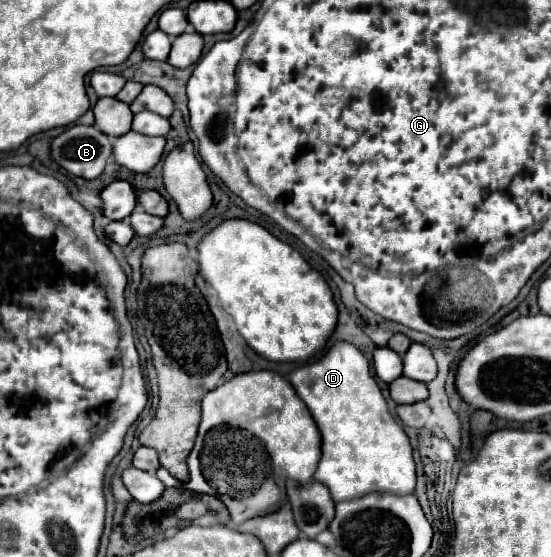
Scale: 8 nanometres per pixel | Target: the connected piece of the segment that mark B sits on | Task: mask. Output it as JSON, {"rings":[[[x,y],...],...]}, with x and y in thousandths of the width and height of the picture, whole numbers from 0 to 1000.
{"rings":[[[136,224],[96,250],[93,278],[129,314],[172,321],[205,278],[205,253],[172,224]]]}

